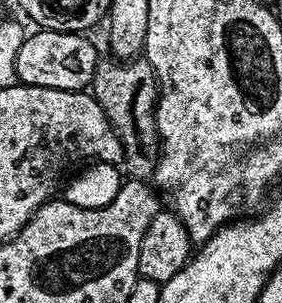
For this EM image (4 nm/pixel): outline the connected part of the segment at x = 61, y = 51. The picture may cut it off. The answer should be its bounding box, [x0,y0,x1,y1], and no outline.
[16,29,98,91]

